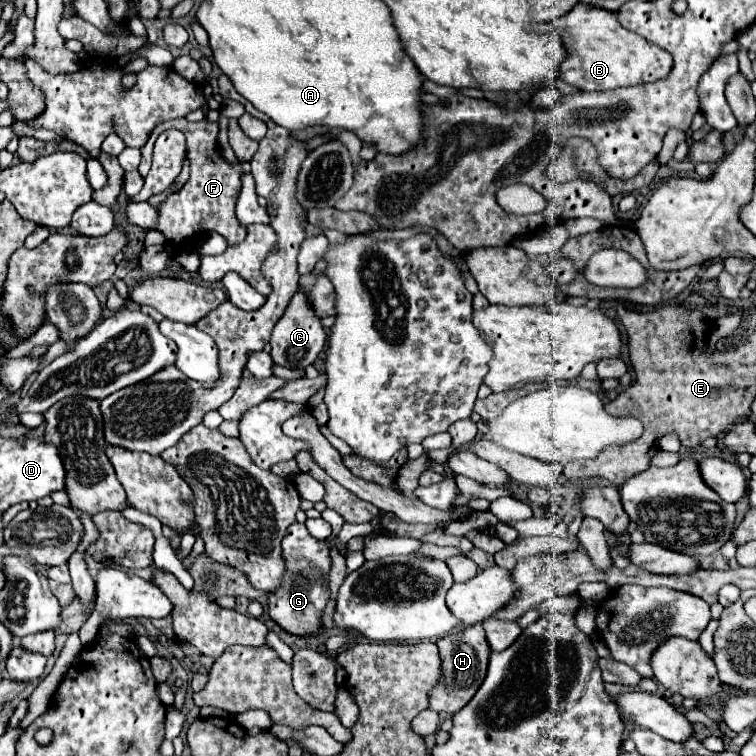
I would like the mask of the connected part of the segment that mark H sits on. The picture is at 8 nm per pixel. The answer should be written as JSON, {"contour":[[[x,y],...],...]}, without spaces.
{"contour":[[[475,623],[471,627],[465,627],[457,633],[451,633],[447,637],[439,639],[437,647],[439,647],[439,657],[441,657],[441,681],[437,681],[435,689],[431,689],[429,709],[437,711],[437,713],[453,715],[471,701],[471,697],[477,693],[479,685],[483,683],[483,679],[487,675],[491,649],[487,645],[481,623]]]}

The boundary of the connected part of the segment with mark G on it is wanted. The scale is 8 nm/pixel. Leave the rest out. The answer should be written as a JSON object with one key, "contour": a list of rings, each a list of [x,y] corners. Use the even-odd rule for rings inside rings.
{"contour":[[[293,523],[287,529],[287,535],[283,539],[283,559],[287,565],[283,585],[271,591],[267,599],[267,615],[283,631],[297,637],[311,637],[323,629],[321,617],[329,601],[329,587],[327,587],[327,575],[331,569],[329,551],[331,551],[329,543],[311,537],[303,523]]]}

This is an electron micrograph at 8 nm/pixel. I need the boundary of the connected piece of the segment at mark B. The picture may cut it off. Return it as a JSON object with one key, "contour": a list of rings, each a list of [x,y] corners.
{"contour":[[[577,3],[565,17],[553,23],[535,25],[539,33],[559,33],[567,45],[567,57],[561,67],[561,79],[577,85],[581,91],[611,91],[617,87],[631,87],[653,83],[671,71],[673,57],[661,47],[649,43],[641,35],[623,29],[615,13]]]}

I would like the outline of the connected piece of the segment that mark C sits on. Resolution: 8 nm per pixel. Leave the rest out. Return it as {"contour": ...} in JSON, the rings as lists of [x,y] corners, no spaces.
{"contour":[[[295,293],[285,315],[275,323],[273,333],[271,333],[271,359],[275,365],[283,365],[289,369],[305,369],[311,365],[321,349],[325,347],[327,333],[321,325],[321,321],[315,317],[311,307],[307,305],[307,295],[305,293]]]}

